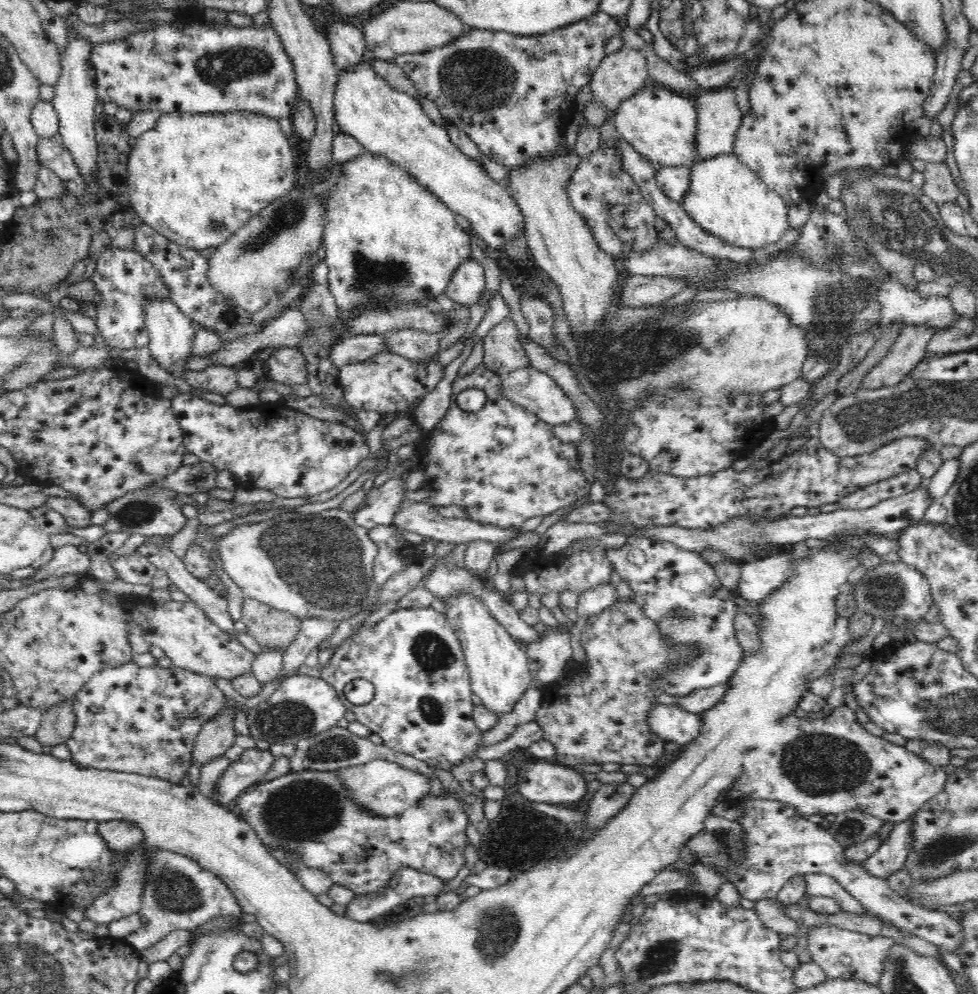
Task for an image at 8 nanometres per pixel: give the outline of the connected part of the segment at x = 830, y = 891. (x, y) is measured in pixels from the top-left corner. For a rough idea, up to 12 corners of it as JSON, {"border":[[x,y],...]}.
{"border":[[802,874],[808,894],[835,900],[842,911],[870,915],[834,877]]}

